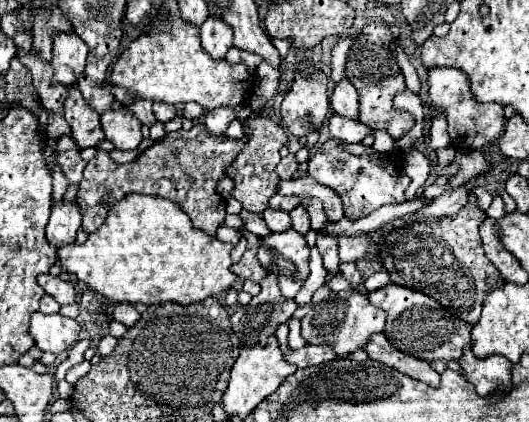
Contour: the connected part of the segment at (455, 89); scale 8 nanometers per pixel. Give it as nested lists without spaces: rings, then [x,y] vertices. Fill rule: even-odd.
[[[435,67],[429,71],[429,101],[431,101],[431,117],[437,109],[445,109],[447,121],[449,121],[449,135],[453,139],[453,145],[461,151],[481,149],[493,139],[497,139],[503,131],[503,107],[499,103],[479,103],[475,101],[467,75],[461,69],[453,67]]]

